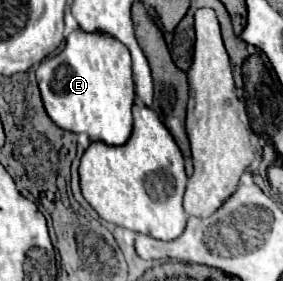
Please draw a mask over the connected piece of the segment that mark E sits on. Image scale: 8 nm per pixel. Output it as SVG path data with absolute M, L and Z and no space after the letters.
M76 30L68 36L66 48L60 54L56 54L54 58L46 58L44 64L38 66L36 80L46 114L50 116L50 120L54 120L54 124L58 124L58 128L74 134L84 132L92 142L104 142L108 146L122 146L130 138L132 106L136 100L134 82L132 82L132 60L128 48L118 40L104 34L88 34Z

